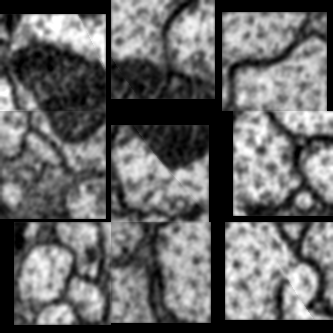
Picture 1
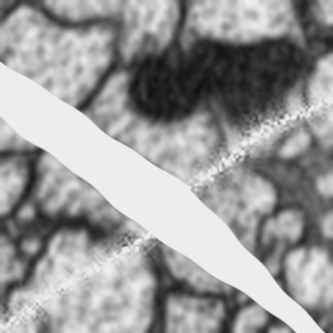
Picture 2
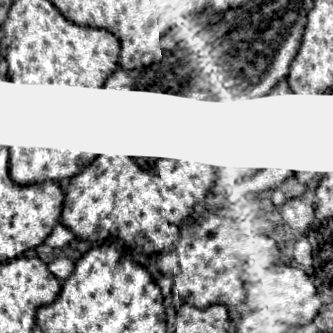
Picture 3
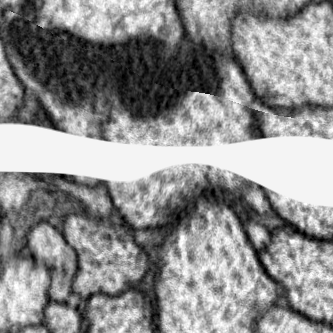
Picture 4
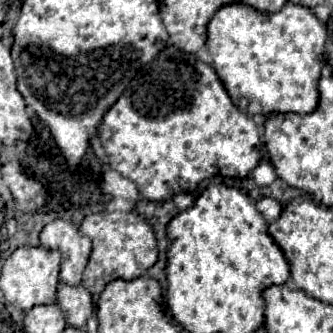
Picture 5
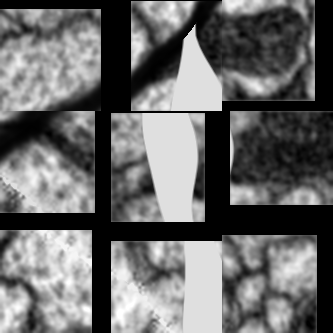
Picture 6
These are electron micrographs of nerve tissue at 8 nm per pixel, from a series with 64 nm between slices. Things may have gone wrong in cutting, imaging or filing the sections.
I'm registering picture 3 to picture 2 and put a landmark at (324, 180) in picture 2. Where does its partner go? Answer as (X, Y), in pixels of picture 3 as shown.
(295, 215)

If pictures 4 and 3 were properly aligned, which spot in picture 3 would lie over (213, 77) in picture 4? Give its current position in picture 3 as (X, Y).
(142, 80)

